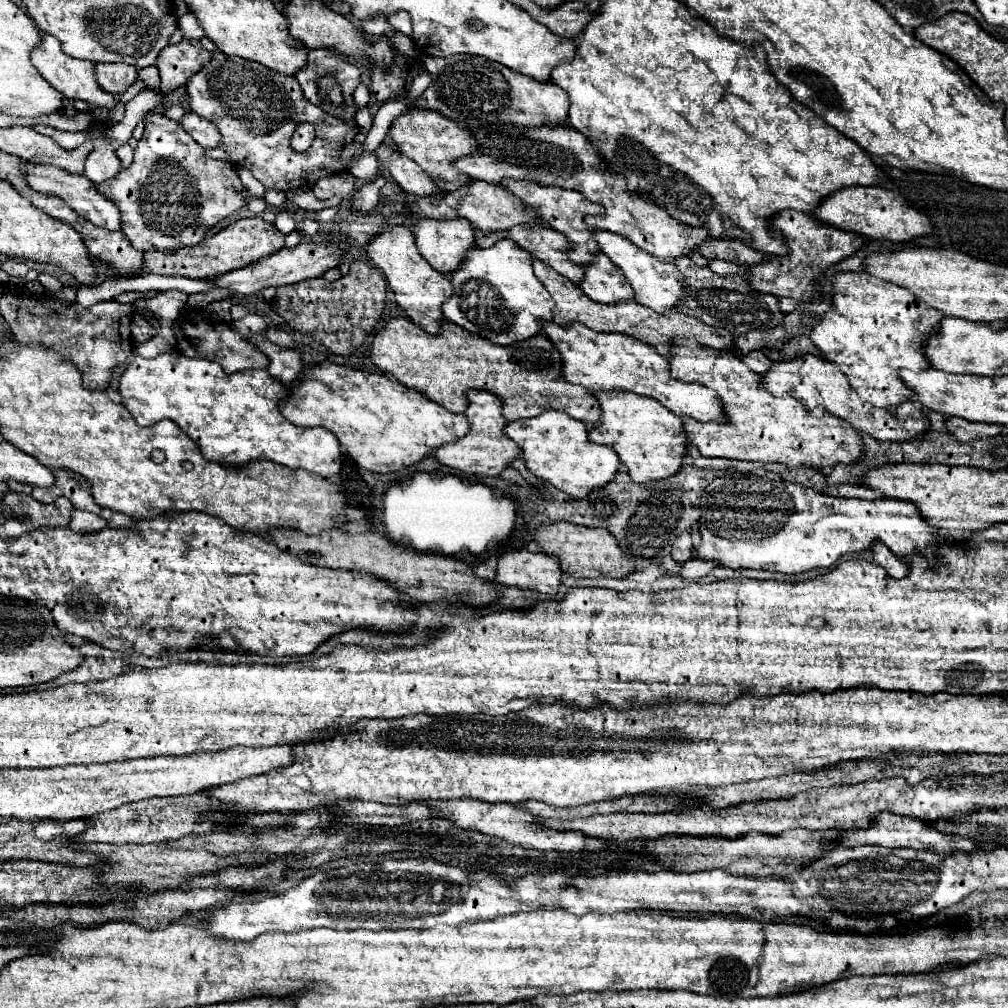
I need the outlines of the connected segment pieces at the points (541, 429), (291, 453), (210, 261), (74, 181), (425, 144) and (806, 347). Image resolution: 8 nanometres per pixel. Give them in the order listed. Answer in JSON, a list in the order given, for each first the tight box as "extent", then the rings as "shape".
[{"extent":[505,411,621,499],"shape":[[[545,411],[531,419],[511,421],[505,427],[505,433],[523,449],[523,459],[533,475],[549,481],[573,499],[583,499],[593,489],[605,487],[615,479],[621,467],[621,461],[611,447],[591,443],[585,423],[561,411]]]},{"extent":[119,353,341,477],"shape":[[[163,353],[155,359],[143,359],[135,355],[135,361],[121,377],[119,393],[125,399],[125,407],[141,427],[155,425],[161,419],[175,421],[199,447],[207,461],[221,465],[245,465],[255,459],[275,461],[291,469],[305,469],[321,477],[333,477],[341,471],[341,445],[339,439],[327,429],[305,429],[289,423],[281,415],[281,401],[289,395],[289,389],[273,379],[267,371],[247,369],[227,375],[219,363],[207,359],[189,359],[179,353]]]},{"extent":[143,217,285,279],"shape":[[[251,217],[251,219],[241,219],[217,235],[201,241],[195,247],[185,247],[179,251],[171,253],[161,253],[161,251],[149,251],[145,253],[145,263],[143,263],[143,273],[159,273],[159,275],[181,275],[181,277],[191,277],[191,279],[203,279],[203,277],[213,277],[227,273],[231,269],[241,269],[243,261],[259,261],[261,257],[267,257],[267,253],[275,253],[283,249],[285,235],[281,237],[281,231],[273,225],[263,221],[261,217]]]},{"extent":[21,163,121,231],"shape":[[[21,163],[21,173],[25,175],[29,187],[33,191],[39,193],[49,193],[49,195],[57,195],[59,199],[63,199],[73,211],[77,211],[77,215],[81,215],[83,219],[91,221],[97,227],[105,227],[111,231],[119,231],[121,229],[121,213],[117,211],[117,207],[105,199],[95,185],[87,179],[87,177],[79,177],[79,175],[71,175],[59,167],[53,165],[37,165],[37,163]]]},{"extent":[389,109,477,191],"shape":[[[409,109],[407,113],[399,115],[391,129],[389,129],[389,137],[397,143],[399,151],[405,151],[407,159],[413,159],[419,167],[423,167],[435,183],[441,185],[443,191],[457,191],[461,189],[465,183],[471,181],[469,175],[457,171],[457,167],[453,167],[453,163],[465,155],[473,155],[477,151],[475,139],[471,135],[471,131],[455,121],[449,121],[447,117],[443,117],[437,111],[425,111],[425,109]]]},{"extent":[763,337,823,361],"shape":[[[795,337],[791,341],[787,341],[781,349],[781,353],[777,351],[763,351],[767,357],[771,357],[773,361],[789,361],[789,359],[795,359],[797,355],[807,355],[807,353],[813,353],[817,357],[823,357],[821,351],[817,351],[817,347],[813,347],[813,341],[809,337]]]}]

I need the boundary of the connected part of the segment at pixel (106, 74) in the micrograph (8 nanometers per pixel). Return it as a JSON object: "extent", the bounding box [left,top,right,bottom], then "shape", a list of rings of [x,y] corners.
{"extent":[95,63,139,95],"shape":[[[97,63],[95,75],[103,91],[121,95],[127,91],[129,85],[135,83],[139,71],[127,63]]]}

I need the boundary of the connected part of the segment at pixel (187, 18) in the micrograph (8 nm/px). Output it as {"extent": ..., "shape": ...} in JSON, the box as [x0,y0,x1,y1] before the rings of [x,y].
{"extent":[179,13,205,39],"shape":[[[187,13],[187,15],[183,15],[179,19],[179,29],[183,31],[185,39],[201,39],[201,37],[205,37],[203,27],[199,25],[199,21],[197,21],[197,17],[193,13]]]}

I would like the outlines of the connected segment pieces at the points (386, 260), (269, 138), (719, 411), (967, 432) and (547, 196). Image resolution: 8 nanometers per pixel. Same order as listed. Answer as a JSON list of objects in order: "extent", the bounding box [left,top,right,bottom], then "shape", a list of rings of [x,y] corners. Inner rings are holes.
[{"extent":[367,227,453,333],"shape":[[[393,227],[393,231],[373,237],[367,245],[367,257],[385,273],[385,279],[395,293],[395,301],[407,313],[407,317],[419,323],[427,333],[441,333],[441,325],[445,323],[441,305],[445,299],[449,299],[449,295],[453,295],[453,285],[449,283],[449,277],[429,267],[429,263],[421,257],[413,231],[409,227]]]},{"extent":[185,53,361,189],"shape":[[[213,53],[205,69],[195,73],[185,87],[189,91],[191,111],[215,123],[221,131],[223,139],[219,149],[227,151],[235,165],[249,169],[265,189],[311,189],[317,179],[345,171],[353,155],[361,151],[361,145],[353,143],[357,135],[355,123],[343,123],[341,119],[325,115],[305,99],[295,77],[291,79],[259,63]],[[305,121],[315,125],[317,135],[313,147],[295,153],[289,147],[289,139],[295,127]]]},{"extent":[543,323,725,421],"shape":[[[555,323],[543,325],[543,335],[559,349],[563,357],[563,377],[569,383],[583,385],[589,391],[631,391],[651,397],[679,417],[693,417],[697,421],[725,421],[723,403],[713,389],[697,383],[685,383],[671,375],[669,361],[653,347],[621,333],[597,333],[581,323],[559,327]]]},{"extent":[947,417,1005,441],"shape":[[[949,417],[947,419],[947,427],[949,427],[951,435],[957,441],[973,441],[973,439],[995,437],[995,435],[1003,435],[1005,433],[1005,427],[1001,427],[1001,425],[973,423],[973,421],[967,421],[967,419],[957,419],[957,417]]]},{"extent":[503,179,603,265],"shape":[[[505,179],[503,187],[509,189],[513,195],[517,195],[525,205],[533,207],[543,225],[551,227],[559,233],[563,233],[569,241],[571,241],[571,251],[567,253],[569,259],[577,265],[585,265],[585,263],[593,263],[593,255],[597,255],[597,251],[601,251],[597,247],[597,241],[593,239],[593,229],[589,229],[583,219],[585,215],[603,215],[603,207],[599,203],[589,201],[585,195],[581,195],[579,191],[571,191],[571,189],[561,189],[561,187],[545,187],[539,183],[531,183],[531,181],[517,181],[517,179]]]}]

